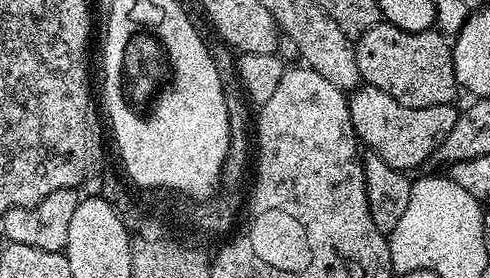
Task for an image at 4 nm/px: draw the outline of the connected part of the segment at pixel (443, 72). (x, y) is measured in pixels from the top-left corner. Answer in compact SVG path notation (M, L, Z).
M380 22L358 37L355 53L364 85L385 90L385 94L410 108L424 108L455 104L455 95L460 95L452 47L452 41L438 30L406 32L392 24Z

